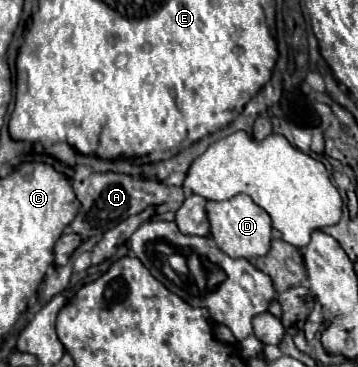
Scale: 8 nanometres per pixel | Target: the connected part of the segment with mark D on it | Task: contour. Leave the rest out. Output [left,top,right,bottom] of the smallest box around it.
[206,196,272,260]

